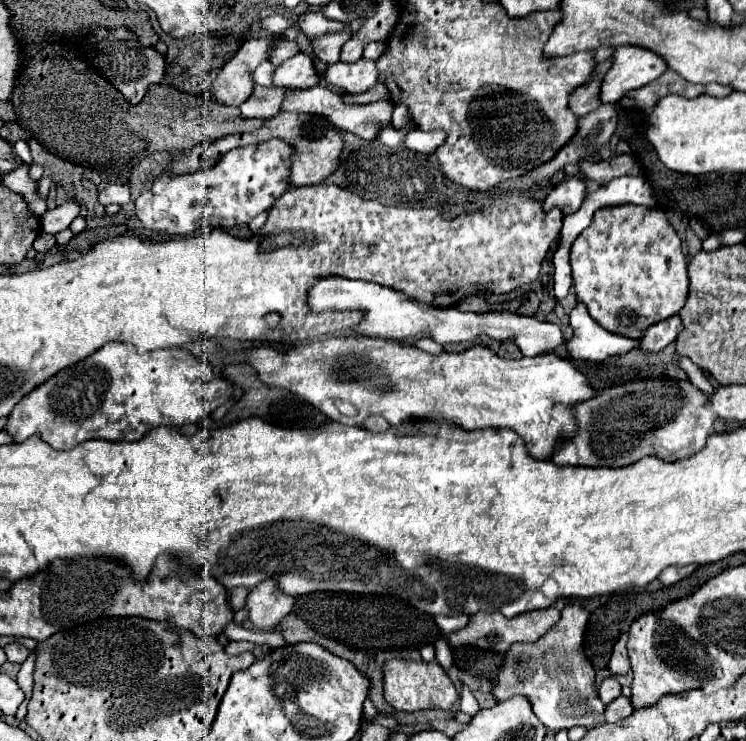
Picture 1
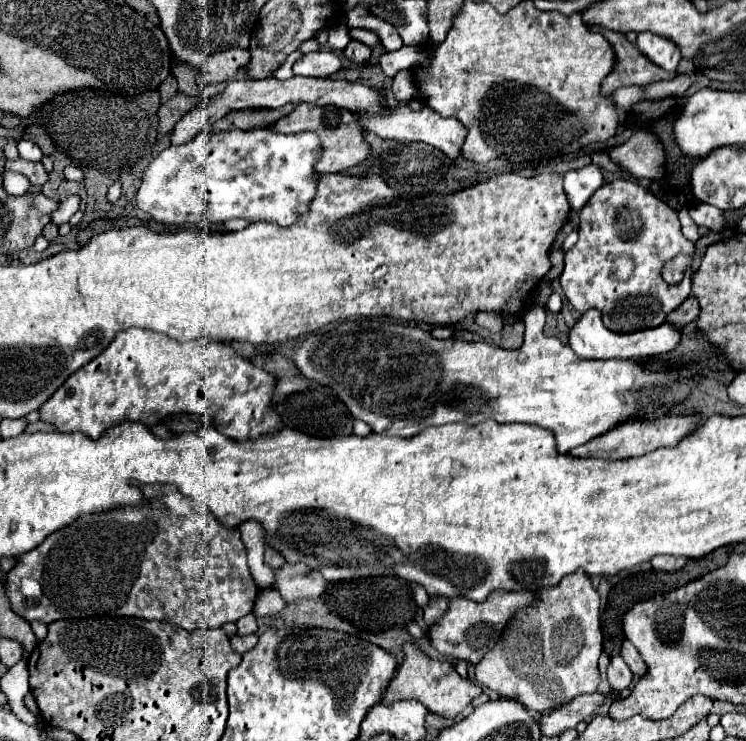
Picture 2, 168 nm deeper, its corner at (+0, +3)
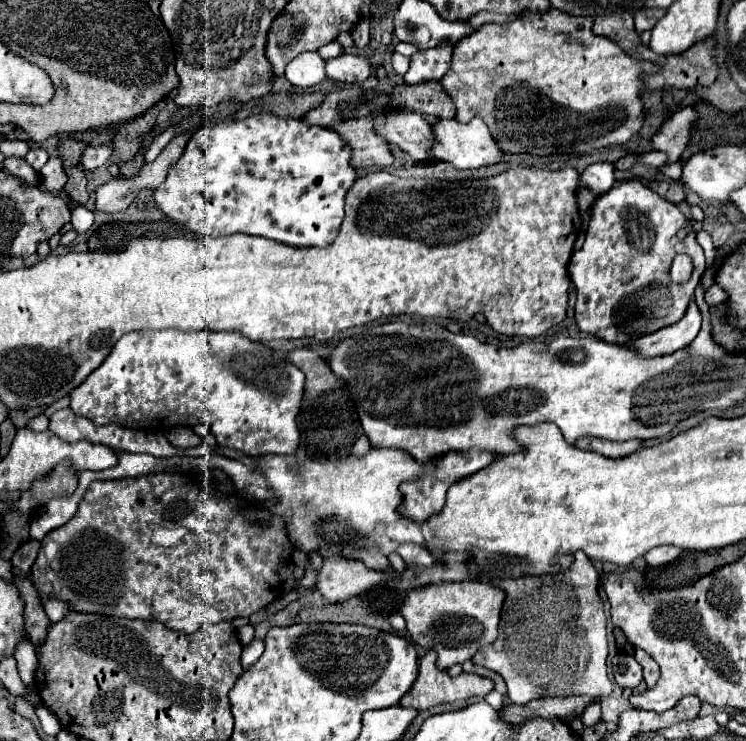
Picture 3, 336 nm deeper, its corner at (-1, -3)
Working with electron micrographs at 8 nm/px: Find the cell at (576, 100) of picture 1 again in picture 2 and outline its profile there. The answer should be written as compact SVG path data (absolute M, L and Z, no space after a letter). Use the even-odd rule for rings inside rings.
M604 31L602 33L606 41L612 45L614 55L616 55L616 65L612 73L602 81L600 95L612 95L618 87L626 85L648 85L654 81L670 79L674 77L674 71L668 73L654 63L650 63L634 43L628 43L624 35L614 33L614 31Z

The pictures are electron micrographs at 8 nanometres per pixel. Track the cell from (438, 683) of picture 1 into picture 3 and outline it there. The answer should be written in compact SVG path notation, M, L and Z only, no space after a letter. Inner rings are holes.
M429 651L425 657L421 657L419 677L399 705L429 709L439 703L451 703L479 695L485 697L493 687L495 683L491 679L479 677L475 673L461 673L457 677L451 677L447 671L439 671L435 667L435 653Z

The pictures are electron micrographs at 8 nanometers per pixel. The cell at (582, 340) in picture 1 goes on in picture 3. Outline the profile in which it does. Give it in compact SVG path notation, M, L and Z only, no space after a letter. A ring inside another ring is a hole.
M695 299L691 301L691 307L687 307L687 313L683 319L671 327L663 327L651 335L645 335L637 341L631 341L627 345L633 345L641 355L655 357L655 355L669 355L677 349L683 349L691 345L691 341L697 337L701 329L701 309L697 307Z

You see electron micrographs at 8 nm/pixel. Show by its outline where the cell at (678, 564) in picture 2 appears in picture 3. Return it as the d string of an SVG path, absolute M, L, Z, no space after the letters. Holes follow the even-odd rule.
M655 547L653 551L649 551L645 555L647 563L651 567L659 567L659 565L665 565L665 563L671 563L673 559L677 559L679 555L679 549L677 547Z

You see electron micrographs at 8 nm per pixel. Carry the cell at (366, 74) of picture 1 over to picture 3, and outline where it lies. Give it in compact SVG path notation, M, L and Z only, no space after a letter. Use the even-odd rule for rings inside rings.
M445 43L433 49L417 51L411 57L411 67L407 71L409 83L423 83L423 81L437 81L451 69L451 55L453 45Z

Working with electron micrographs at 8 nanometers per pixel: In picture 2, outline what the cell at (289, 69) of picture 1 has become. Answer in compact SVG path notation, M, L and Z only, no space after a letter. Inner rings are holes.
M316 51L316 53L306 53L300 57L292 71L294 75L308 75L308 77L330 77L342 67L342 61L336 53L332 51Z

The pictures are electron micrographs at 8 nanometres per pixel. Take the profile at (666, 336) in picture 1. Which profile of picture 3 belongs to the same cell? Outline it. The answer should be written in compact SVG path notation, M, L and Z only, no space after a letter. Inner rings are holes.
M711 285L705 293L705 299L707 299L707 305L725 303L727 301L727 291L723 291L723 287L719 287L719 285Z

